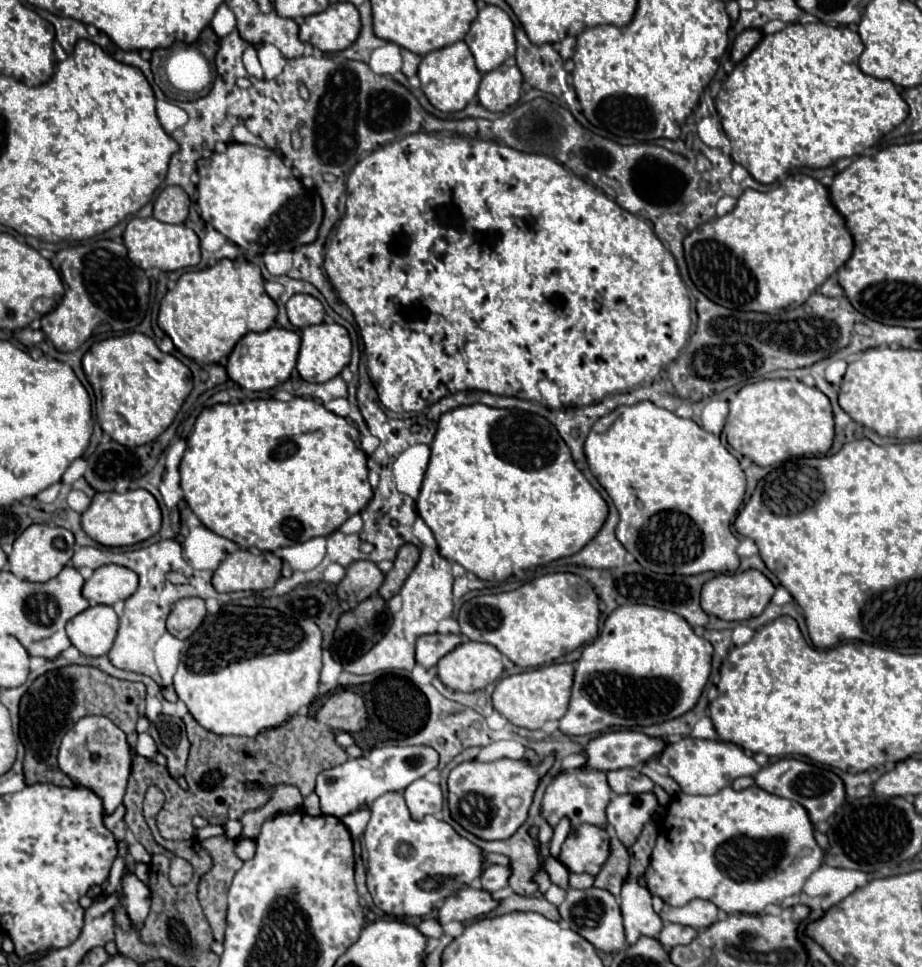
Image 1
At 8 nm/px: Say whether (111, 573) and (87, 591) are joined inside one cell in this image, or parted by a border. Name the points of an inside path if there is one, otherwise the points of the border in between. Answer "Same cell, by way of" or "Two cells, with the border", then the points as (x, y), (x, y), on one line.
Same cell, by way of (99, 588)

